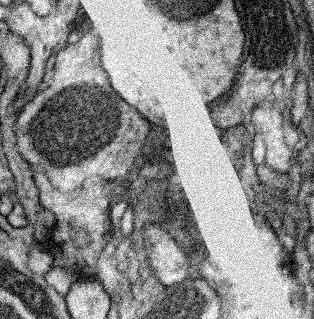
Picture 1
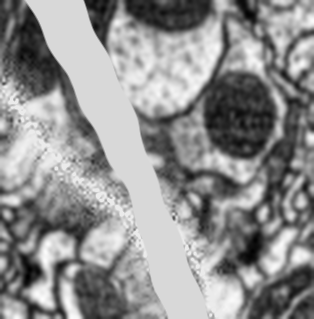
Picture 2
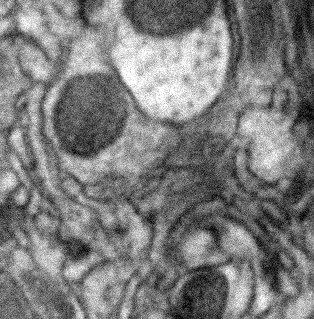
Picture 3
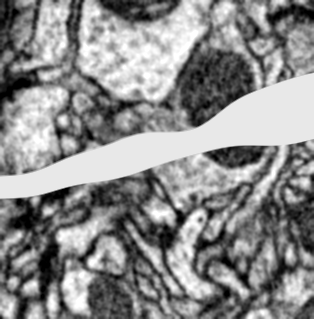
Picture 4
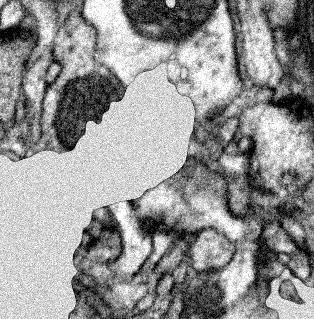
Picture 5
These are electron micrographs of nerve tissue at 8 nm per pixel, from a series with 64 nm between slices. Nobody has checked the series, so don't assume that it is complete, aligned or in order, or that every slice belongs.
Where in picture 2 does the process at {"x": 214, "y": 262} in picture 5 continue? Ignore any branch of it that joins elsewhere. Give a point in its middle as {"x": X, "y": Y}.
{"x": 100, "y": 246}

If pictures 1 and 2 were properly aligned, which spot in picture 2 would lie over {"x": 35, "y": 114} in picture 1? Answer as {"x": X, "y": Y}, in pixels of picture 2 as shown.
{"x": 269, "y": 97}

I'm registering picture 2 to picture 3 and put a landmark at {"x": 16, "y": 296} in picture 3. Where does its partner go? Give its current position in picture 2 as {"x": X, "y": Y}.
{"x": 305, "y": 301}

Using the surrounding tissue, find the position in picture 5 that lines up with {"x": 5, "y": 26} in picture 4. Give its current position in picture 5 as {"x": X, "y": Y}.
{"x": 304, "y": 44}

